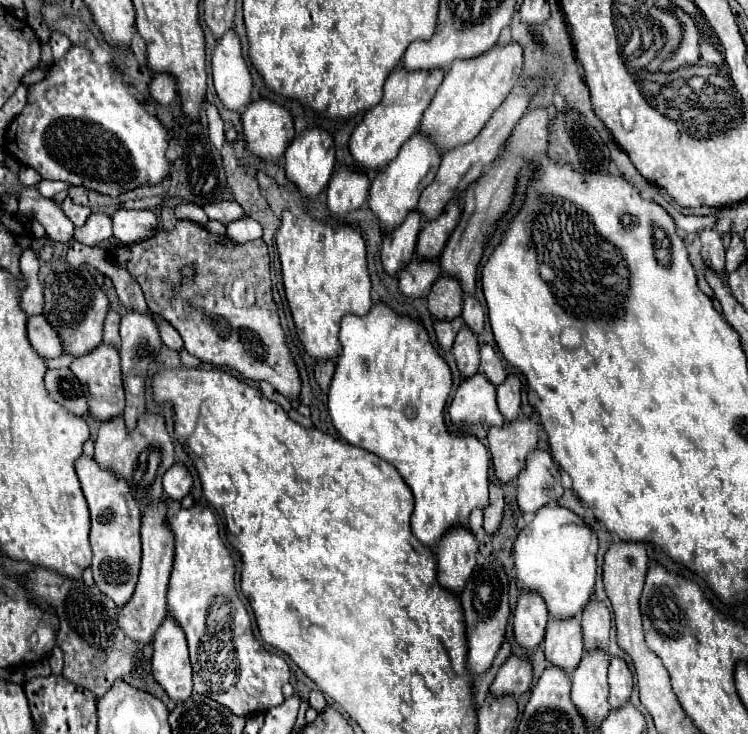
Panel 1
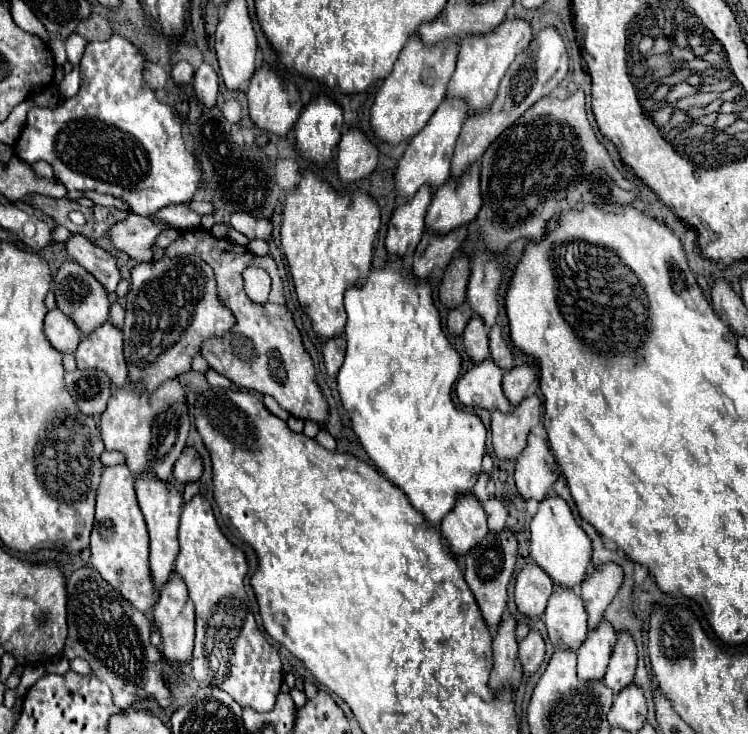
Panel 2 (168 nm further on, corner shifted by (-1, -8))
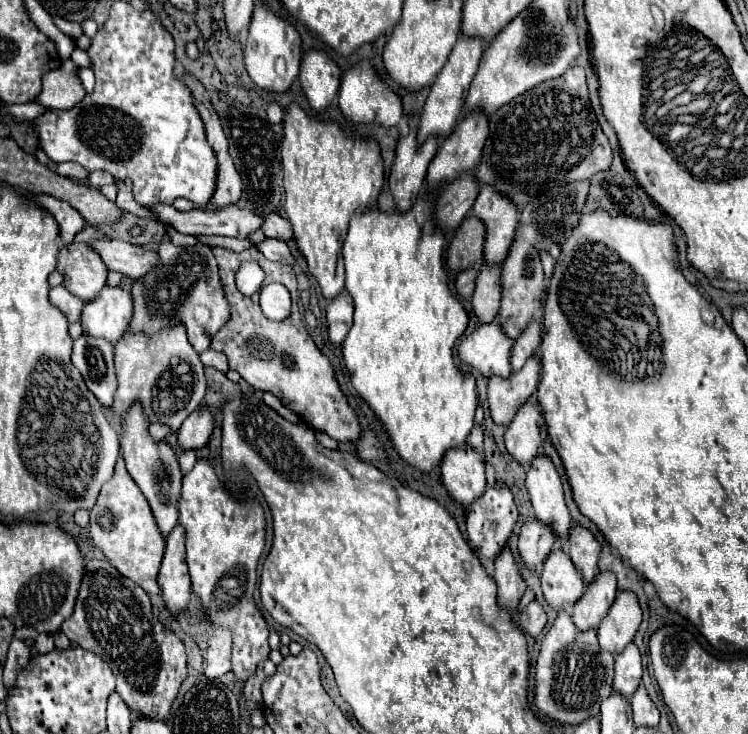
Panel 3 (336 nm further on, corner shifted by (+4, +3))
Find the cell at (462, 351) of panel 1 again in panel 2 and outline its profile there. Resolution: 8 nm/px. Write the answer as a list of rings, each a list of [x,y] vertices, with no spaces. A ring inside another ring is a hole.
[[[474,314],[464,330],[464,348],[466,352],[472,356],[474,362],[480,362],[484,360],[486,356],[490,356],[490,350],[488,350],[488,328],[484,324],[484,320]]]

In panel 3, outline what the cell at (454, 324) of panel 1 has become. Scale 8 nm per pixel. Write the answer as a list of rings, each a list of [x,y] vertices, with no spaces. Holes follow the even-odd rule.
[[[477,267],[461,271],[457,275],[457,279],[455,279],[455,293],[461,299],[469,299],[471,293],[473,293],[473,289],[475,289],[475,279],[477,279]]]

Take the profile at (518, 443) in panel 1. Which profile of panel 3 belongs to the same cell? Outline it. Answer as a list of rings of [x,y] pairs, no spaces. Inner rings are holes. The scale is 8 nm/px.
[[[531,357],[525,367],[517,373],[511,373],[507,379],[491,377],[489,379],[489,411],[495,425],[507,427],[515,413],[531,399],[539,385],[539,361]]]

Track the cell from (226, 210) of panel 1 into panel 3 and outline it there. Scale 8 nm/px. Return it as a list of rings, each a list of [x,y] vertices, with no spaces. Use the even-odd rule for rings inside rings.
[[[269,213],[263,217],[263,225],[261,225],[261,231],[265,233],[265,237],[277,237],[277,239],[293,239],[293,231],[291,231],[291,223],[277,215],[277,213]]]

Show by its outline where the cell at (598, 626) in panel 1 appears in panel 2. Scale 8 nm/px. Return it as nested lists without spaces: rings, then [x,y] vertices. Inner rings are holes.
[[[602,564],[600,568],[594,568],[582,584],[582,600],[586,604],[588,612],[588,628],[596,628],[604,616],[606,606],[612,602],[616,596],[620,584],[624,580],[624,572],[618,564]]]

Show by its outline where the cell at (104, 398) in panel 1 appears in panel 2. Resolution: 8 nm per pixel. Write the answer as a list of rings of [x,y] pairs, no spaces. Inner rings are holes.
[[[108,318],[96,332],[82,338],[76,350],[78,368],[100,368],[112,380],[114,388],[128,382],[128,368],[124,360],[124,334]]]

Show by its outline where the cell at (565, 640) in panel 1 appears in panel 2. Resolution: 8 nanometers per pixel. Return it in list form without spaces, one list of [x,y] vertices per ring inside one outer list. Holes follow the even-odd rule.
[[[554,588],[544,610],[544,622],[554,648],[578,650],[588,634],[584,602],[572,588]]]

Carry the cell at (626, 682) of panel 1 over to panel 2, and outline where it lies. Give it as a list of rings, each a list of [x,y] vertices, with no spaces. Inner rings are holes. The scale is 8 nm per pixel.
[[[620,632],[610,664],[604,674],[604,682],[608,684],[608,688],[618,692],[620,688],[632,684],[634,670],[636,670],[636,642],[628,632]]]

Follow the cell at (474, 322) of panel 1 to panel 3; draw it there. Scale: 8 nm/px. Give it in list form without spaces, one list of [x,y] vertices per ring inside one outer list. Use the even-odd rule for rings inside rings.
[[[481,187],[471,213],[485,225],[483,265],[501,267],[513,245],[519,223],[515,205],[501,197],[495,189]]]

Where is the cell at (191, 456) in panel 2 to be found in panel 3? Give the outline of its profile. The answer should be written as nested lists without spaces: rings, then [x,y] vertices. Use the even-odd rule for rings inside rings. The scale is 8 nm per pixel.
[[[195,409],[195,413],[191,413],[177,431],[177,445],[183,451],[197,451],[207,445],[211,431],[213,431],[211,413],[207,409]]]

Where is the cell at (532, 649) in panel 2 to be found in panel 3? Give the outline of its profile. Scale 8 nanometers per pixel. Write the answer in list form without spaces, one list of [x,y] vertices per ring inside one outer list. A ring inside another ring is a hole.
[[[533,601],[533,603],[527,605],[525,611],[521,611],[517,625],[521,627],[523,633],[529,633],[531,637],[537,637],[537,635],[543,631],[545,621],[547,621],[545,611],[537,605],[537,601]]]

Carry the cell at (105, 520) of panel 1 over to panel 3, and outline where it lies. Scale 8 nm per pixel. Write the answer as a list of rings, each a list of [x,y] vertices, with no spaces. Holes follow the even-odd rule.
[[[119,455],[113,477],[101,487],[95,507],[89,511],[89,533],[93,545],[105,555],[105,559],[123,573],[123,577],[135,581],[149,595],[159,593],[157,573],[163,559],[163,537],[155,525],[153,513],[147,505],[147,499],[135,487],[135,481],[125,469],[123,455]]]

